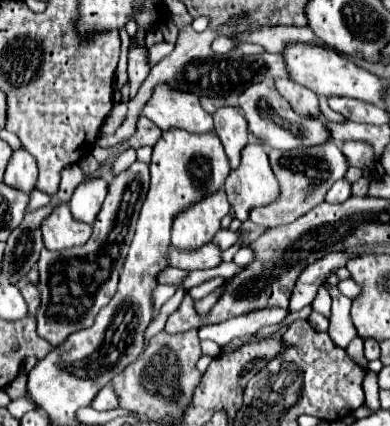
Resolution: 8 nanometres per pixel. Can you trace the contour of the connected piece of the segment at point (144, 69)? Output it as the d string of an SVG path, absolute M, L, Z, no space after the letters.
M146 45L132 47L128 53L128 79L130 79L130 97L136 95L142 81L148 77L148 49Z

